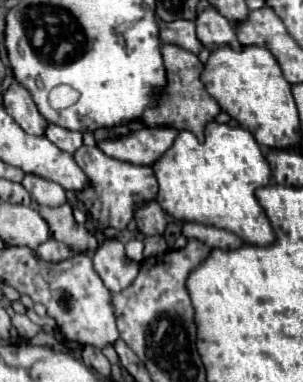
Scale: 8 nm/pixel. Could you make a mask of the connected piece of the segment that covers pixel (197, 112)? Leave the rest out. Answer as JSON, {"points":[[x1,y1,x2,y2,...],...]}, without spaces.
{"points":[[172,44,162,46,162,56,168,72,168,88,164,94,160,94,158,106,152,106,144,112,142,122,146,126,172,126,176,130,190,130,202,142,206,124,220,114,218,102,204,90,204,84,200,80,204,64,198,60,196,54]]}

